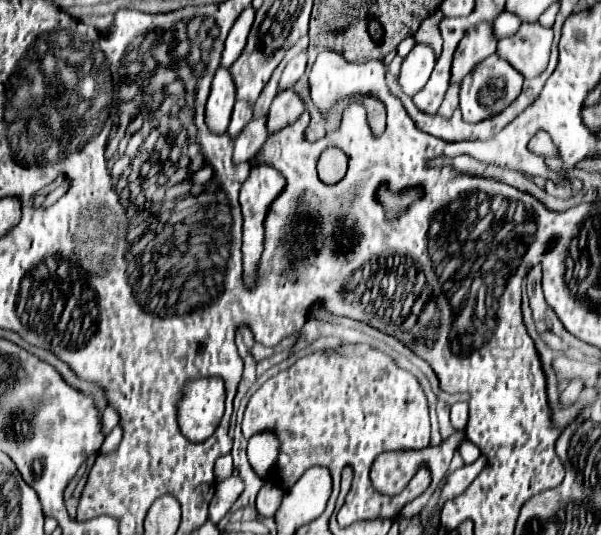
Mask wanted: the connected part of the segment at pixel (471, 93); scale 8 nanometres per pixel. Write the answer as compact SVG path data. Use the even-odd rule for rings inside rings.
M492 54L486 60L482 60L470 72L470 80L472 82L462 82L462 90L460 90L460 110L466 122L480 122L502 112L518 98L522 90L522 76L498 54Z

